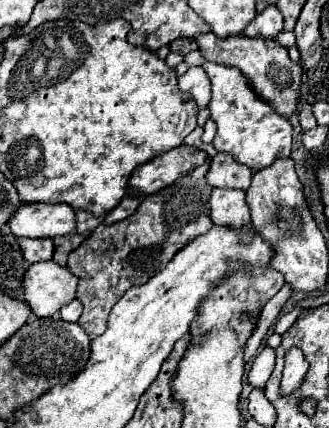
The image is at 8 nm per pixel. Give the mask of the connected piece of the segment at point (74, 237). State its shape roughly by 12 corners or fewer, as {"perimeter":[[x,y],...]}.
{"perimeter":[[80,234],[54,238],[54,262],[66,266],[66,258],[86,240]]}

